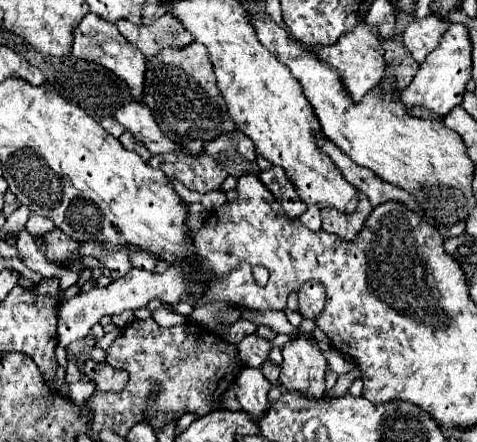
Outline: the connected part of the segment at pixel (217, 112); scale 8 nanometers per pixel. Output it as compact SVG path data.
M193 43L179 51L165 49L161 57L147 59L145 77L145 103L153 111L155 121L165 137L169 137L175 145L177 137L193 137L193 147L181 147L185 153L201 155L205 143L237 129L217 89L209 51L201 43Z

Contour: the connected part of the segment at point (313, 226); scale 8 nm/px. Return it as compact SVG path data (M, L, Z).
M309 205L307 211L299 217L299 221L311 229L311 231L321 231L321 219L319 219L319 209L315 205Z

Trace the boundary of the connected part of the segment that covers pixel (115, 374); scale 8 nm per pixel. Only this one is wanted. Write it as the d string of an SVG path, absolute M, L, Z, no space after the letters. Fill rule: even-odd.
M87 361L83 367L83 373L91 383L97 385L99 391L111 391L111 393L121 393L127 385L127 373L123 369L113 369L111 365L105 363L95 363Z

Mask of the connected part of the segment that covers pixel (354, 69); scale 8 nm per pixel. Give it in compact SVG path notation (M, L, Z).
M359 23L353 31L345 33L345 37L339 37L339 41L335 45L329 47L311 47L319 57L323 57L323 61L327 61L331 67L335 67L347 87L347 91L351 93L351 97L355 101L361 101L363 95L379 83L379 79L385 73L385 61L383 61L383 49L381 49L381 37L377 37L375 33L371 33L371 29L365 23Z

